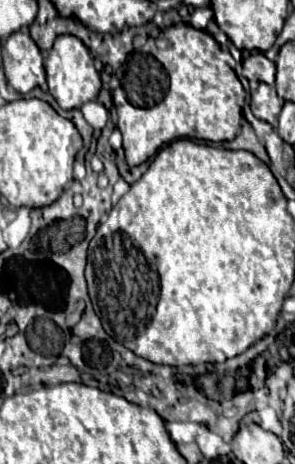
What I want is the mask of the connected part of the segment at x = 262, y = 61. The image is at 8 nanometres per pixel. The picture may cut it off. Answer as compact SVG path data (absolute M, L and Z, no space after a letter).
M255 51L243 60L243 75L249 81L250 93L256 90L260 83L275 88L275 64L267 59L263 52Z

